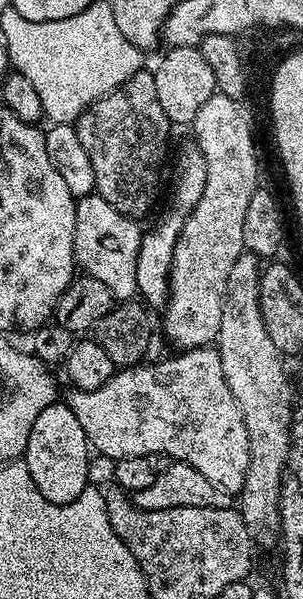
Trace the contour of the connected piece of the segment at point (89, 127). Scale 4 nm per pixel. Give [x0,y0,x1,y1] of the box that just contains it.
[76,69,172,217]

